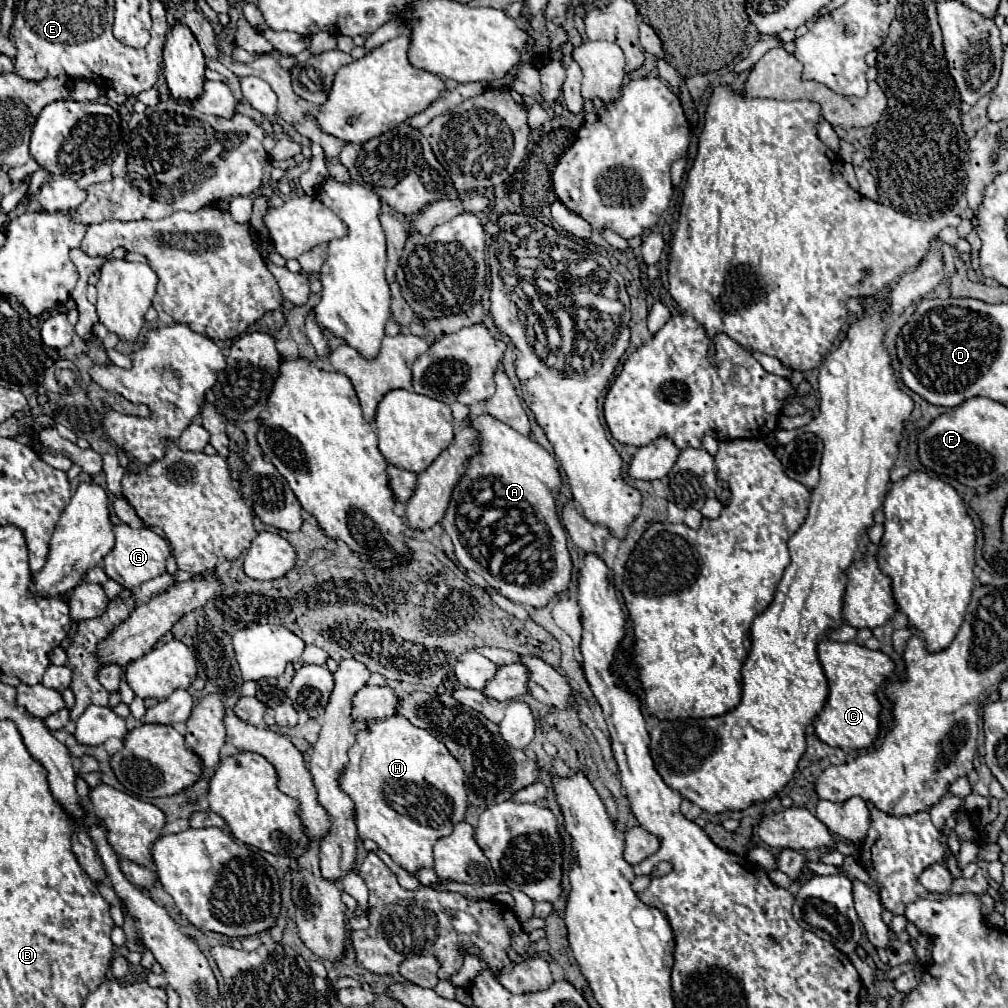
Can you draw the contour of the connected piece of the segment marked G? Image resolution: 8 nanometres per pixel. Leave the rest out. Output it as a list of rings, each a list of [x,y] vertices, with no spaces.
[[[127,524],[113,526],[113,534],[115,534],[115,546],[103,558],[103,570],[111,580],[115,580],[121,586],[131,590],[131,588],[141,586],[141,584],[145,584],[145,582],[149,582],[149,580],[153,580],[165,572],[165,560],[167,560],[167,556],[171,556],[167,540],[159,538],[149,528],[137,528],[135,530]]]

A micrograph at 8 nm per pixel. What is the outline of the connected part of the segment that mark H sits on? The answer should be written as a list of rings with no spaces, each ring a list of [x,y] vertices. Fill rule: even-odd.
[[[399,714],[371,722],[367,728],[359,730],[355,744],[349,750],[349,764],[339,776],[341,790],[355,804],[355,826],[361,840],[373,840],[383,852],[387,852],[393,862],[397,862],[407,872],[417,872],[421,868],[433,868],[433,844],[441,836],[449,836],[453,826],[463,820],[469,804],[465,802],[465,774],[459,762],[449,754],[449,750],[433,738],[427,730],[413,726],[407,718]]]

